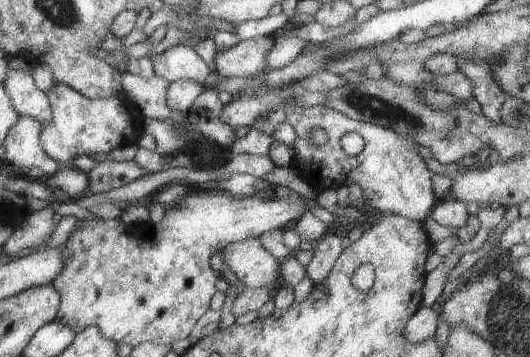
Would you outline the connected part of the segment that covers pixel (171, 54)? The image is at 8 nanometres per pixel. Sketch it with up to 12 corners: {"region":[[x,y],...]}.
{"region":[[192,46],[150,57],[157,76],[203,84],[210,70]]}

